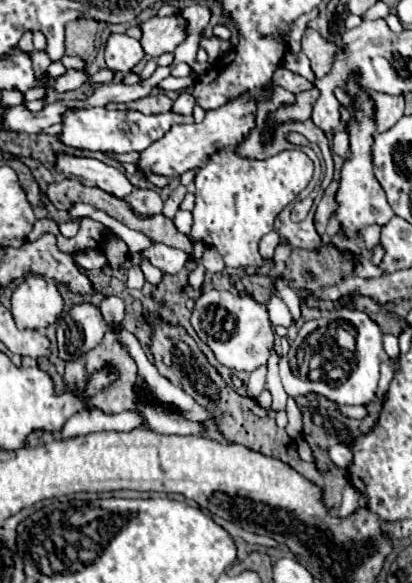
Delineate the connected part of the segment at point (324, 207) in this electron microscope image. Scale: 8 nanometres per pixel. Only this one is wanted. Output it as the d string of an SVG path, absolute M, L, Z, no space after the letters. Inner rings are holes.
M334 180L326 192L324 192L324 198L316 210L316 230L318 234L322 236L326 232L326 226L328 226L328 218L336 212L336 192L338 192L338 182Z

